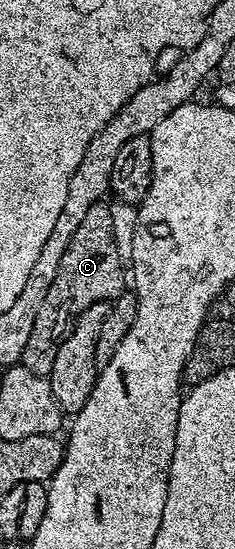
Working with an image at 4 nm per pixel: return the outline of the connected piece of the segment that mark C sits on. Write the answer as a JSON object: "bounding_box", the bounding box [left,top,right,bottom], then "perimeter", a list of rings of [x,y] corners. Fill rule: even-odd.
{"bounding_box":[21,203,125,378],"perimeter":[[[107,203],[89,207],[81,227],[73,231],[73,239],[65,255],[61,255],[61,263],[45,295],[45,303],[41,303],[37,319],[33,319],[33,335],[29,335],[29,343],[25,343],[21,363],[29,367],[33,375],[50,378],[56,344],[63,340],[69,326],[80,313],[93,303],[110,303],[125,291],[125,262],[121,260],[117,251],[111,210],[112,206]]]}

